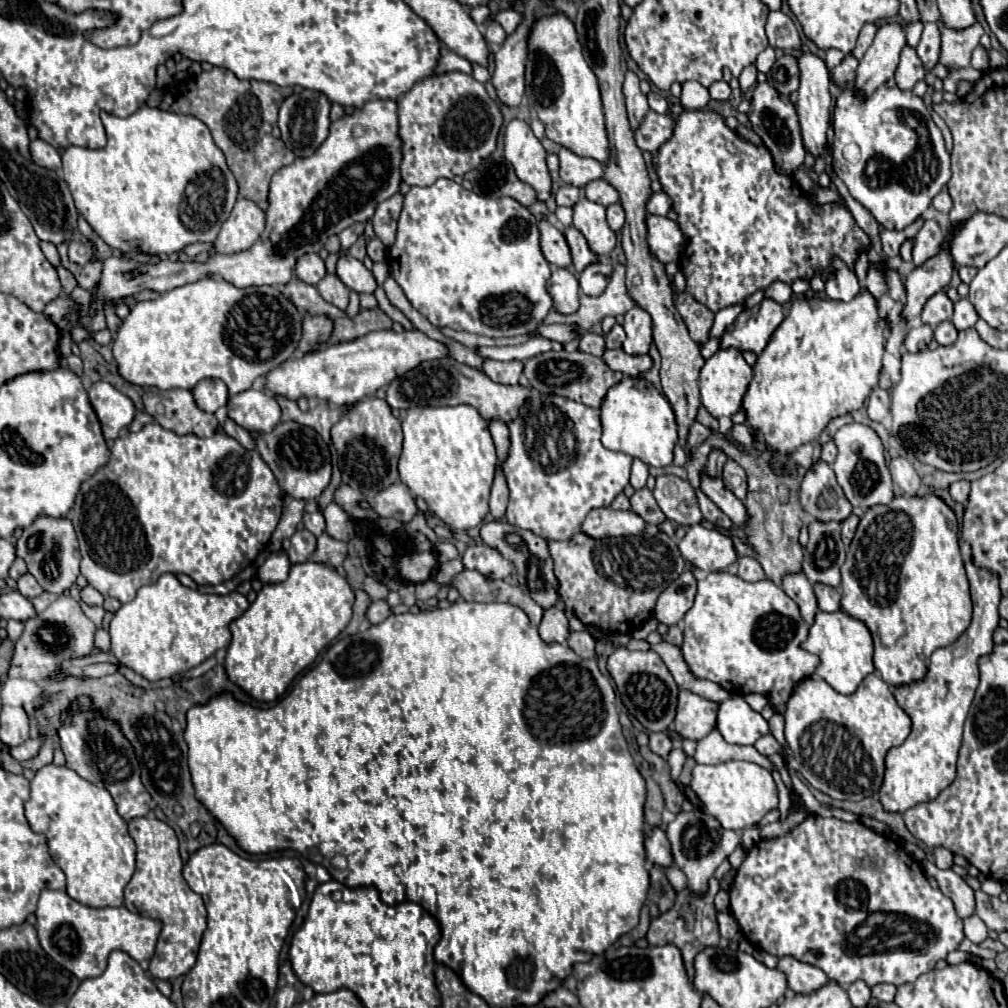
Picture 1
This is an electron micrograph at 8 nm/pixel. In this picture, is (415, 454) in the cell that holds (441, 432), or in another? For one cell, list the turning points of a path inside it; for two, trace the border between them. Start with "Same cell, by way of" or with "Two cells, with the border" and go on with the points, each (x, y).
Same cell, by way of (431, 448)

